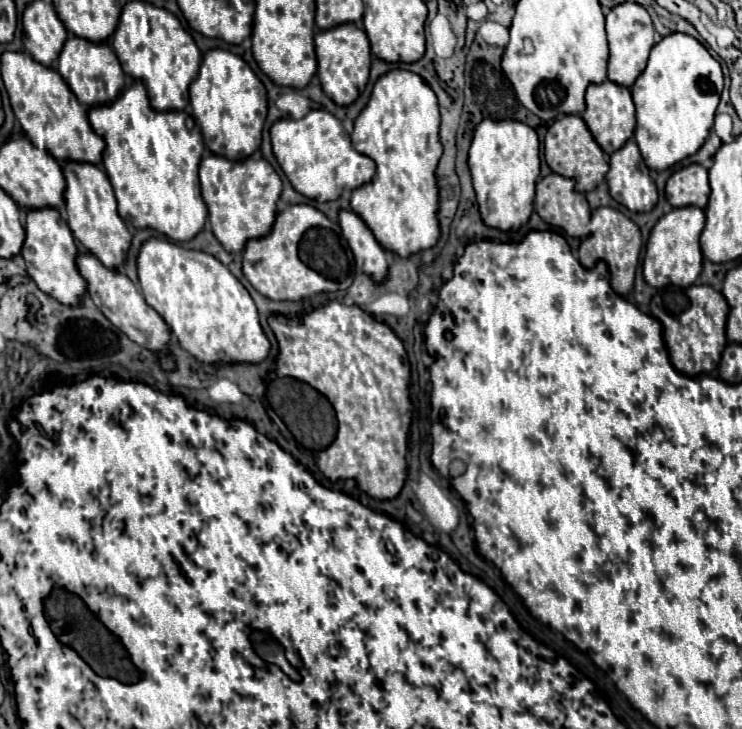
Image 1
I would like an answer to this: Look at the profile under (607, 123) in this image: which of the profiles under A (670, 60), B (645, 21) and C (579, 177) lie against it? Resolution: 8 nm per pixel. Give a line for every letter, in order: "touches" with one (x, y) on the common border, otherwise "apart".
A: touches (634, 110)
B: touches (618, 84)
C: touches (593, 138)

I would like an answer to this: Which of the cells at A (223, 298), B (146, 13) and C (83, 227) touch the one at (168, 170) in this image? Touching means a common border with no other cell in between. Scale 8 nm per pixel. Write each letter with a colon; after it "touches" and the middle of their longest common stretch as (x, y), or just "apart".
A: touches (174, 241)
B: touches (149, 100)
C: touches (113, 192)

